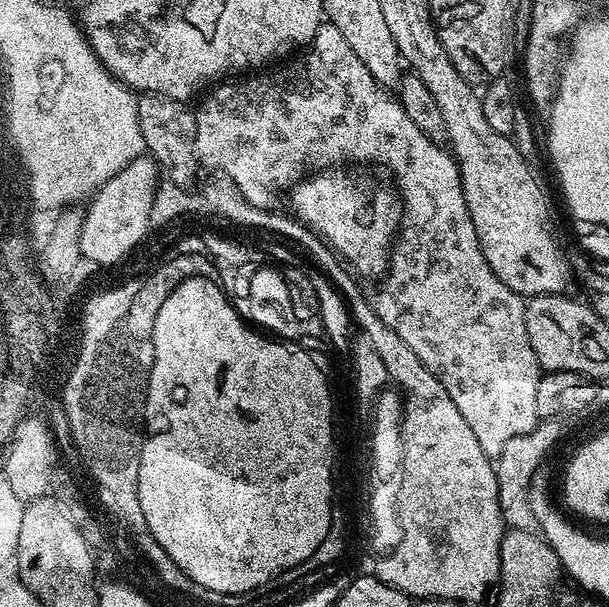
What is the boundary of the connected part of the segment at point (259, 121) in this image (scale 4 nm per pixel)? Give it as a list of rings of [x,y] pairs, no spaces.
[[[323,23],[305,51],[274,67],[259,71],[257,74],[247,75],[245,78],[234,78],[229,82],[219,83],[205,93],[205,96],[207,95],[206,101],[199,107],[197,106],[194,113],[197,159],[203,165],[206,163],[208,167],[223,172],[222,176],[248,203],[264,209],[273,209],[277,205],[274,203],[277,202],[278,195],[282,191],[283,195],[299,180],[315,170],[330,170],[335,166],[368,166],[364,164],[379,164],[380,167],[387,168],[394,175],[393,187],[400,193],[402,222],[396,243],[390,254],[390,266],[386,270],[386,275],[381,277],[379,284],[382,285],[375,290],[374,296],[372,295],[374,309],[376,314],[380,314],[384,326],[392,326],[392,330],[396,330],[396,334],[400,334],[400,338],[404,338],[404,343],[414,351],[416,358],[420,358],[420,362],[424,362],[424,366],[428,366],[428,370],[432,370],[432,374],[436,374],[440,386],[444,386],[444,390],[448,390],[448,398],[452,398],[452,402],[456,402],[456,410],[460,410],[460,414],[464,414],[464,422],[468,422],[468,426],[472,426],[472,434],[476,434],[476,438],[480,442],[480,450],[484,450],[486,456],[497,458],[504,450],[504,446],[508,446],[508,442],[512,442],[517,436],[528,434],[540,422],[540,418],[536,414],[536,386],[543,373],[538,367],[536,354],[528,342],[528,326],[525,323],[526,300],[517,296],[512,290],[508,290],[508,286],[504,286],[504,282],[500,282],[500,278],[496,278],[496,274],[492,274],[492,266],[488,266],[488,262],[484,258],[484,250],[480,250],[480,238],[476,238],[476,226],[472,226],[472,218],[468,214],[468,206],[464,202],[462,183],[458,177],[458,164],[454,161],[453,155],[439,141],[428,138],[428,134],[424,134],[424,130],[420,130],[420,126],[416,126],[416,122],[412,122],[412,118],[408,118],[408,114],[402,109],[402,103],[381,84],[378,84],[376,78],[372,78],[368,66],[364,66],[364,62],[360,62],[360,58],[356,58],[356,50],[352,50],[352,46],[348,46],[344,34],[340,34],[340,30],[336,30],[336,26],[332,23]]]

